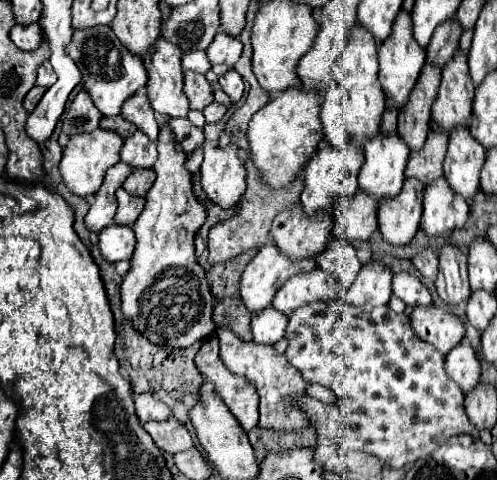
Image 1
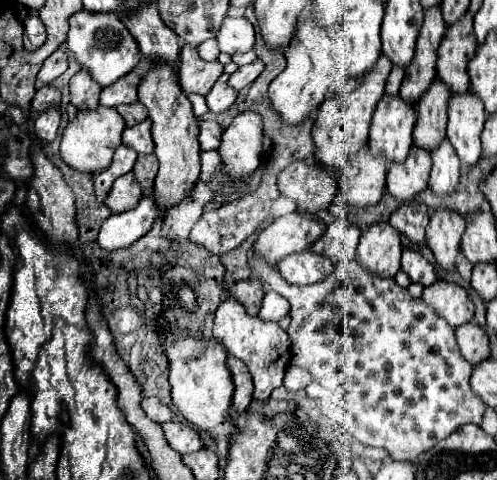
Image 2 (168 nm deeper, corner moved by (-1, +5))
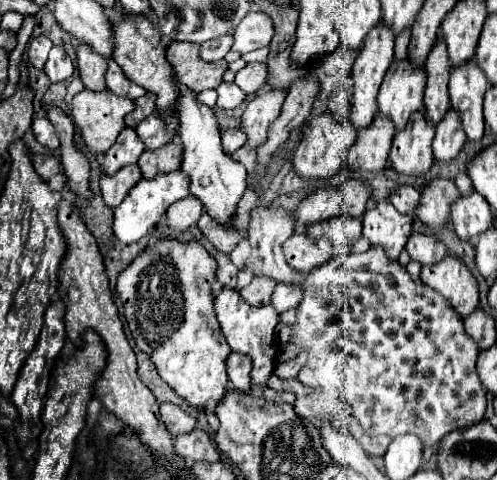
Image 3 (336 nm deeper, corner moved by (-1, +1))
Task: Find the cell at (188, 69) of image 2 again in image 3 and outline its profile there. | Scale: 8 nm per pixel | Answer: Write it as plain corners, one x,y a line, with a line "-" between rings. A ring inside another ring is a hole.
174,40
166,48
166,60
174,66
180,84
190,86
194,92
202,92
206,88
218,88
224,72
228,70
226,60
204,62
200,58
200,46
190,42

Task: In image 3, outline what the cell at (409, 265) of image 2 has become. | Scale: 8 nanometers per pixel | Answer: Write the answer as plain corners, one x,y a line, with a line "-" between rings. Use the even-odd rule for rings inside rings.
412,232
406,244
406,250
410,252
412,260
418,260
422,264
436,264
448,254
440,238
430,232

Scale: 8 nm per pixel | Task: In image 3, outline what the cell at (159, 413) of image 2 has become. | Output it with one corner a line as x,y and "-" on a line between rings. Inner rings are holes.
164,402
160,406
160,414
162,414
162,420
164,424
168,426
170,434
172,436
178,436
178,434
188,434
190,430
196,428
196,418
190,416
188,412
184,412
180,406
172,404
172,402

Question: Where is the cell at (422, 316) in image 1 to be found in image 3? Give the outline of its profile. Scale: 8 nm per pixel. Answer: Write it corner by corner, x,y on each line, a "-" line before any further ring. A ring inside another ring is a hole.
446,254
444,262
422,266
420,278
424,284
446,296
462,318
478,308
478,282
460,256

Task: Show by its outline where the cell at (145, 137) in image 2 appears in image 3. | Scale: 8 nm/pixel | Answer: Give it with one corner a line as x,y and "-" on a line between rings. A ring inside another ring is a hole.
174,112
170,114
150,114
150,118
142,120
136,126
136,132
140,140
146,144
146,150
156,150
168,142
172,142
178,136
178,116

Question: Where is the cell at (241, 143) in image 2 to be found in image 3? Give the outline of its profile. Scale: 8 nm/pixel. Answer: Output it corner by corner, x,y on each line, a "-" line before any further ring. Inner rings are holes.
270,88
268,92
248,102
242,116
242,130
248,134
246,148
258,148
266,140
268,128
278,118
286,94
288,94
286,90

